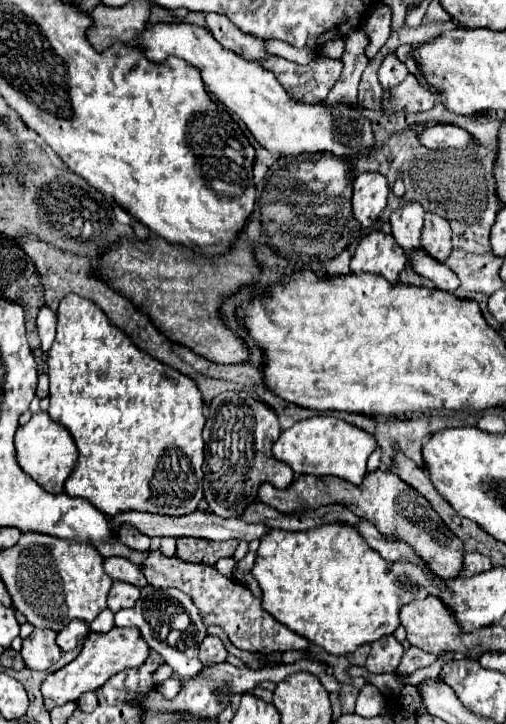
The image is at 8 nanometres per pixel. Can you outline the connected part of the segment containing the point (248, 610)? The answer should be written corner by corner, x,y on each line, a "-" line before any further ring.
160,550
148,552
148,558
142,562
142,574
146,576
150,586
156,588
178,588
184,594
192,598
196,608
200,610
200,616
206,626
216,624
220,626
230,642
246,652
258,652
258,654
274,654
274,652
286,652
286,650
306,650
310,642
304,636
298,636
296,632
290,632
290,628
282,626
278,620
274,620
262,606
260,598
254,598
254,594
240,582
228,580
222,576
214,566
206,564
192,564
178,558
168,558

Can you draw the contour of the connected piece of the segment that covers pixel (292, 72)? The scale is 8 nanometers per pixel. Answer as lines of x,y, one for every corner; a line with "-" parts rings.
270,56
262,62
262,66
276,74
278,82
294,100
306,104
320,104
342,72
340,60
330,60
324,56
318,56
306,66
288,62
280,56

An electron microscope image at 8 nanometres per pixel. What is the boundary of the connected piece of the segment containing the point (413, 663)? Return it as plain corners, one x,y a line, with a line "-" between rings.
410,648
410,650
406,650
404,652
404,658
402,658
402,662
400,662
400,666
398,666
398,672
402,672
402,674
412,674
414,670
418,670
418,668
422,668
422,666
428,666
428,664
432,664
434,660
438,660
440,656
434,656
434,654
426,654
426,652
422,652
422,650
418,650
418,648

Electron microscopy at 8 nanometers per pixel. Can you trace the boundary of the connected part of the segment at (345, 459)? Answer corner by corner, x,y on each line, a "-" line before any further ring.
322,416
322,418
308,418
296,422
292,428
284,430
276,440
272,454
276,460
288,464
294,474
310,474
316,478
336,476
350,484
360,484
366,474
366,460
374,452
376,440
372,434
342,422
338,418

